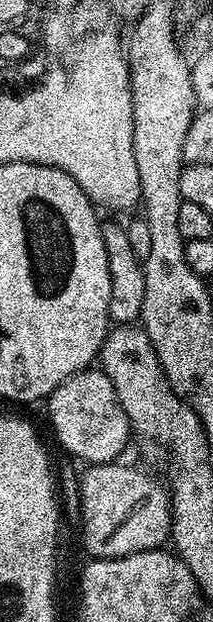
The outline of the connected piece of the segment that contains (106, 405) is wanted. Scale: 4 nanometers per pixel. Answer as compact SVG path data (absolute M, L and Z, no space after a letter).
M88 367L82 369L80 373L74 373L51 392L51 396L46 398L46 405L47 417L51 420L51 429L55 432L60 447L65 452L80 457L87 465L110 465L118 462L122 458L119 456L122 455L127 441L129 445L132 440L133 434L129 419L117 399L117 391L113 391L113 383L109 383L109 375L105 375L102 368Z

